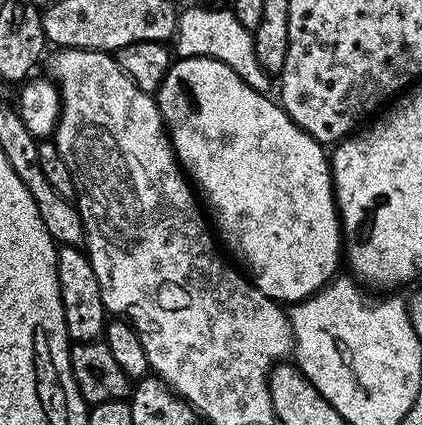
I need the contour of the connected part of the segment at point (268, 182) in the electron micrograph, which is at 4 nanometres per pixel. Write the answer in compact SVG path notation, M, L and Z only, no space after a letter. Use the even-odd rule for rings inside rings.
M230 67L224 68L224 117L174 117L174 129L168 130L168 140L172 143L172 150L180 162L191 184L208 200L212 213L216 216L215 228L221 242L232 248L232 253L241 261L239 264L250 274L250 280L262 295L277 303L295 303L304 301L312 293L317 293L322 286L328 284L337 276L336 268L342 265L342 230L340 227L340 213L336 209L336 193L332 190L332 166L325 146L316 141L306 131L302 131L289 118L288 113L271 96L254 91Z

